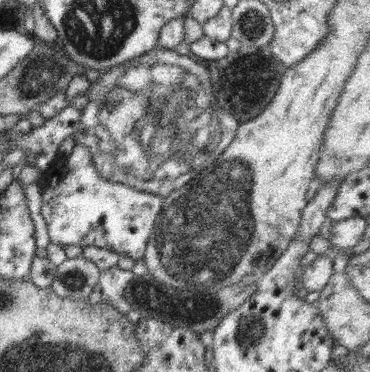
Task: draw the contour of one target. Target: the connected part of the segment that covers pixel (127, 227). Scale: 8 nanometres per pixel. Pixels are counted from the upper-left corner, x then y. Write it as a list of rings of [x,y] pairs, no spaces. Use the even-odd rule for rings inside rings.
[[[80,142],[76,143],[69,156],[60,155],[50,169],[42,172],[42,176],[44,176],[42,183],[46,189],[42,190],[41,213],[48,227],[50,242],[62,247],[74,244],[81,247],[94,245],[122,253],[124,256],[128,255],[134,260],[143,258],[148,239],[154,230],[154,222],[162,210],[160,196],[140,191],[135,184],[128,186],[109,182],[99,176],[88,148],[82,146]]]

